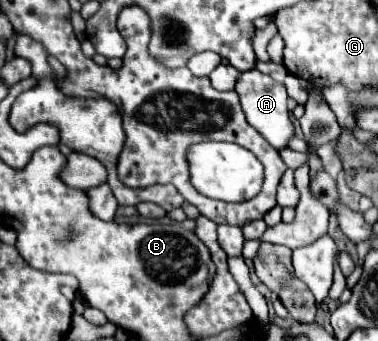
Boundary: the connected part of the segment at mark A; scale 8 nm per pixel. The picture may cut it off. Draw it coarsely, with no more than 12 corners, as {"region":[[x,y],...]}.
{"region":[[259,70],[235,84],[247,122],[287,148],[293,122],[285,86]]}

